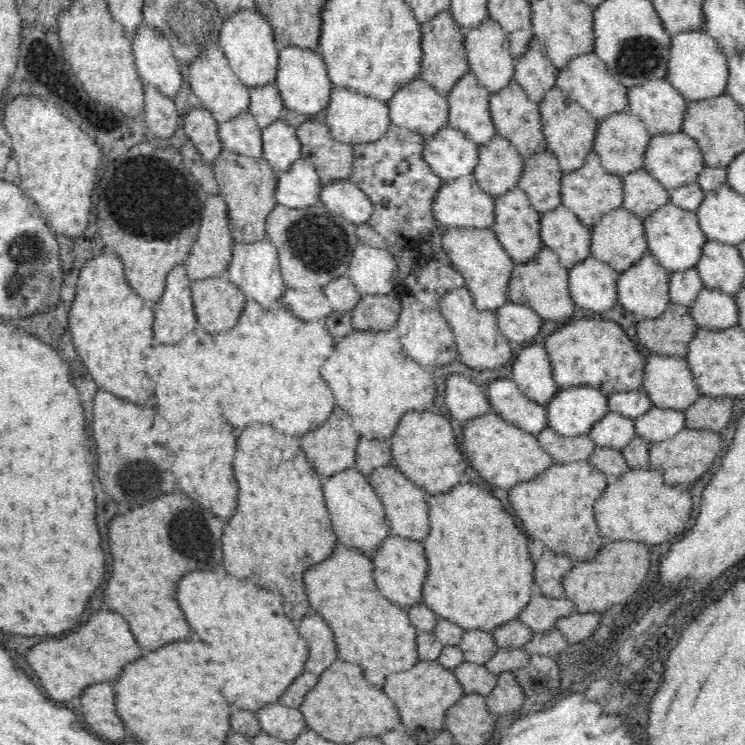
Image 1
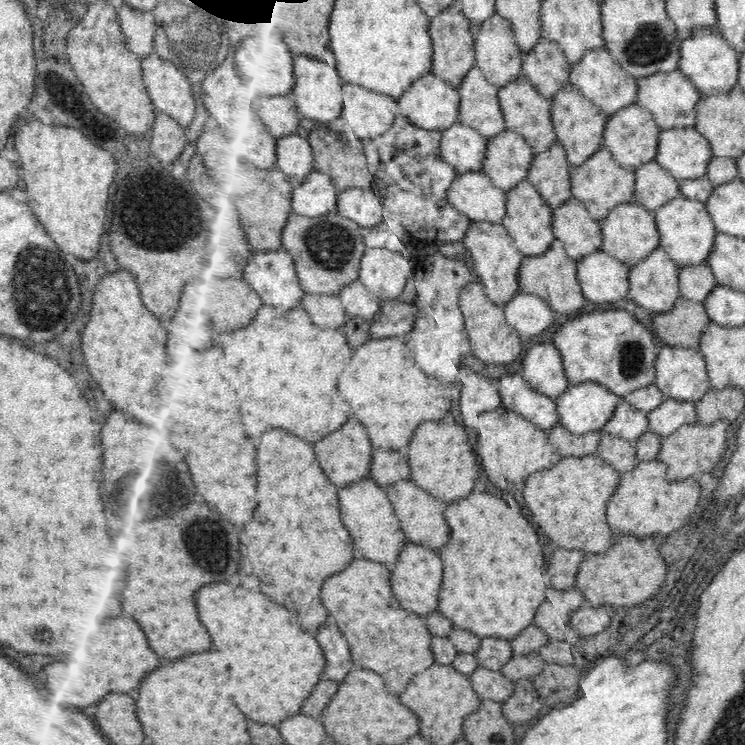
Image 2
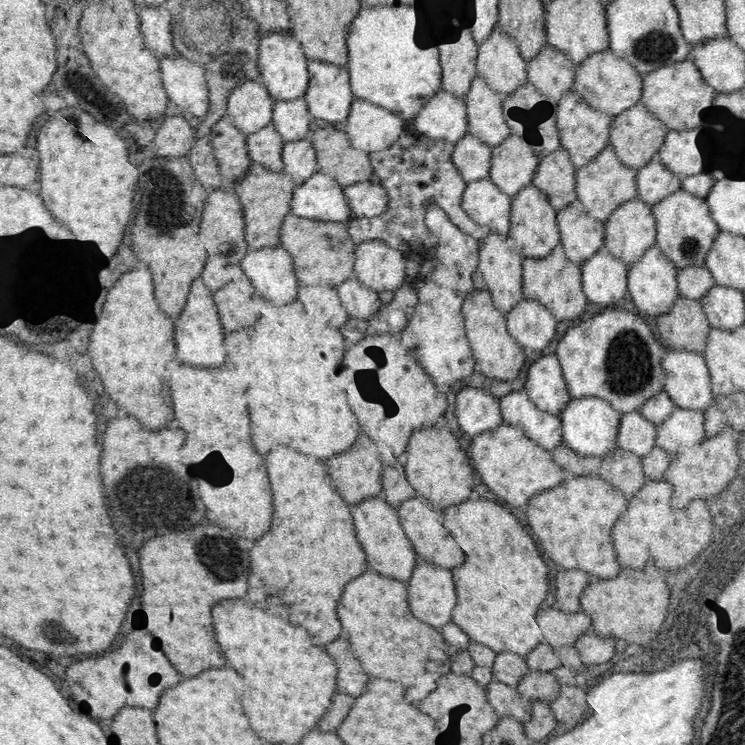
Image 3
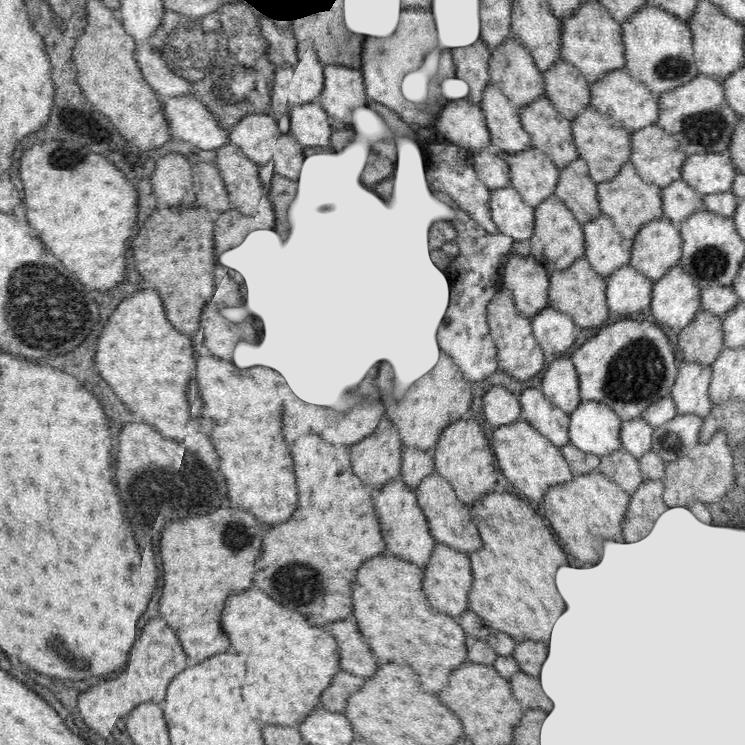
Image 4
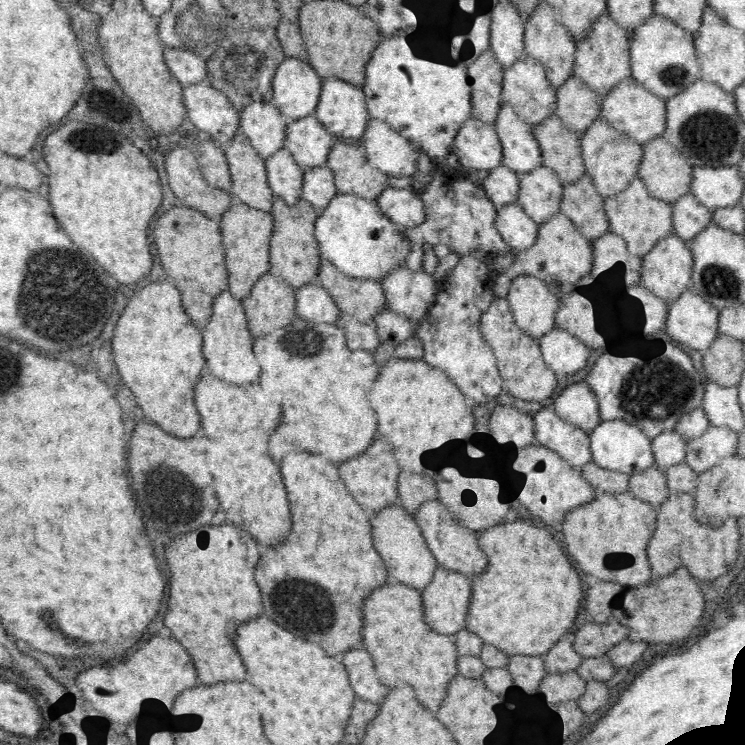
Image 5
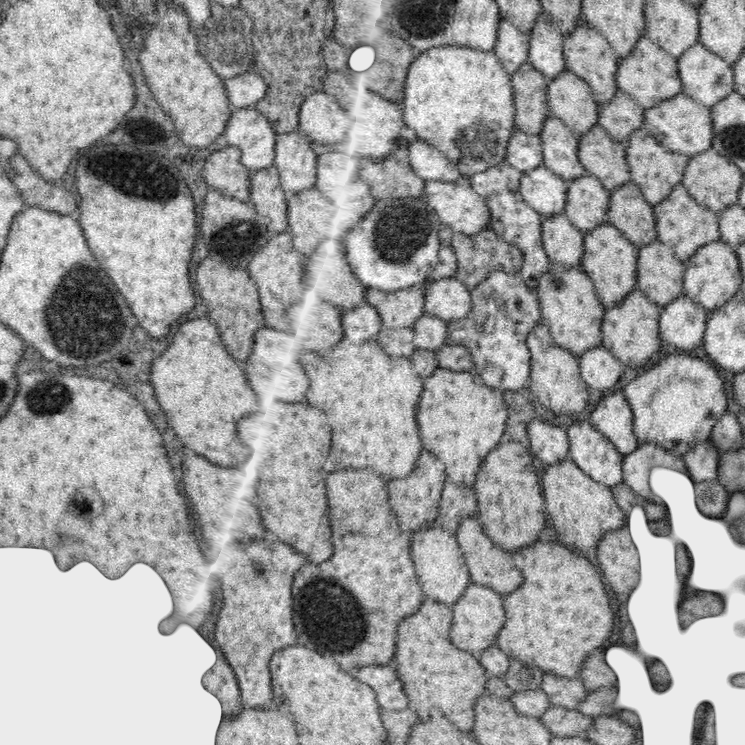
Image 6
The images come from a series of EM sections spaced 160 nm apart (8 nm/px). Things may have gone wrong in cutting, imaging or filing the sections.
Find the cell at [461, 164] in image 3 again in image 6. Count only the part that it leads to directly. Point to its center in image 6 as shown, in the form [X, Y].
[544, 191]

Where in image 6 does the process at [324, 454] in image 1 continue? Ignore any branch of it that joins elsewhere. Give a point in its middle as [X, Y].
[417, 499]

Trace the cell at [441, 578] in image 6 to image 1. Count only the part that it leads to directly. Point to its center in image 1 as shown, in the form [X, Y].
[358, 518]

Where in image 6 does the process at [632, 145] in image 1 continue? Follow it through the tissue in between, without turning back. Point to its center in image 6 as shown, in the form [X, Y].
[714, 182]

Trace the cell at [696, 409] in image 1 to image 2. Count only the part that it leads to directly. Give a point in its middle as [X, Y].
[724, 403]

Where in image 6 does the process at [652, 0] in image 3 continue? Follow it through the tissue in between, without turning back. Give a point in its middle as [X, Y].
[706, 78]

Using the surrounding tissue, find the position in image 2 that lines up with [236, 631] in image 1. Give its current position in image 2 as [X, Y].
[241, 632]

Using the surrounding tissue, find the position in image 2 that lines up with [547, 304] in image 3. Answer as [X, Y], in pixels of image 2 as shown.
[554, 304]

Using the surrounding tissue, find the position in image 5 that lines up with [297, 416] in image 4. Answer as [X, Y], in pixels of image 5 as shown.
[274, 425]

